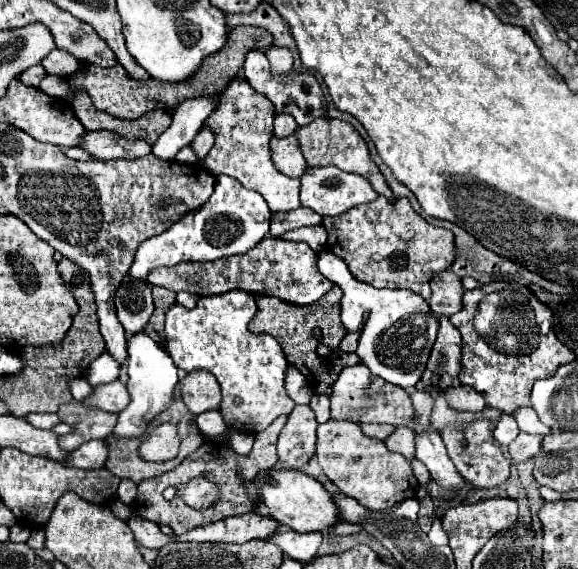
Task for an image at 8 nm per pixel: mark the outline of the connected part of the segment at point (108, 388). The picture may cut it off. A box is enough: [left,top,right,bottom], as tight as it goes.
[83,381,129,413]

